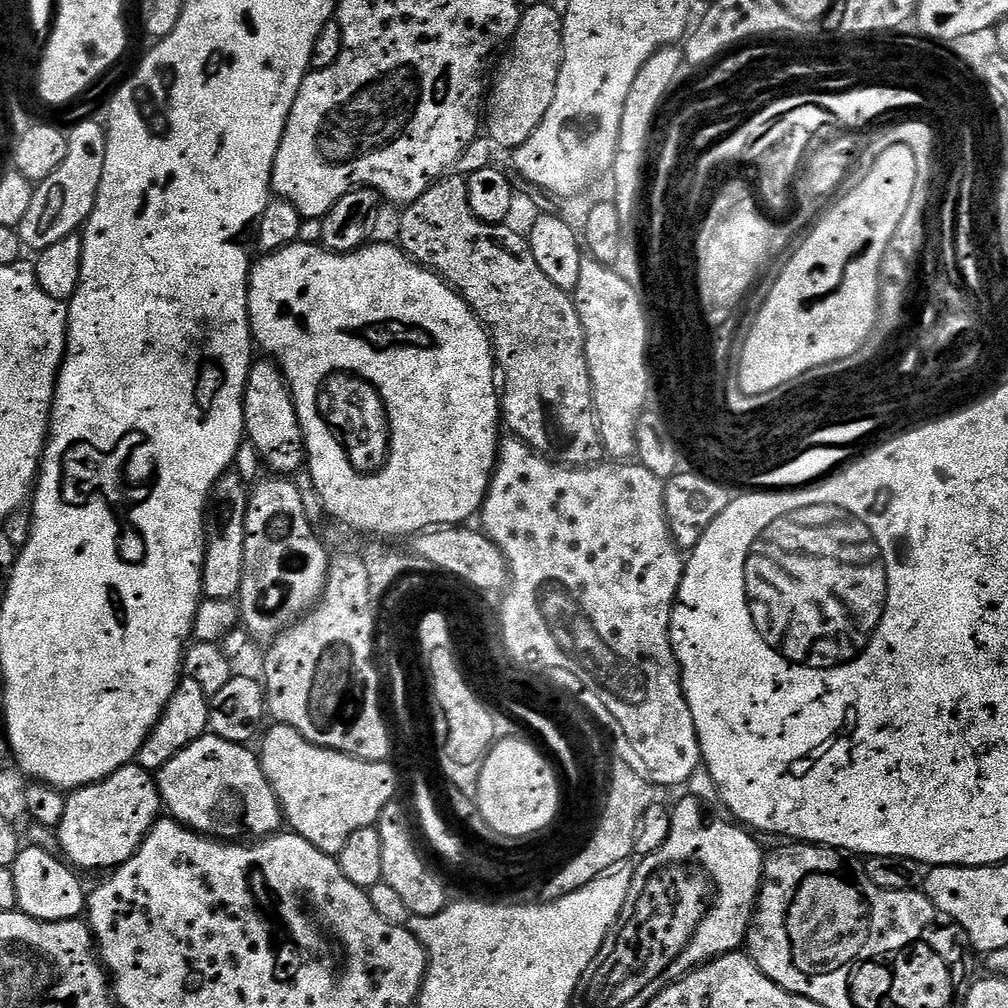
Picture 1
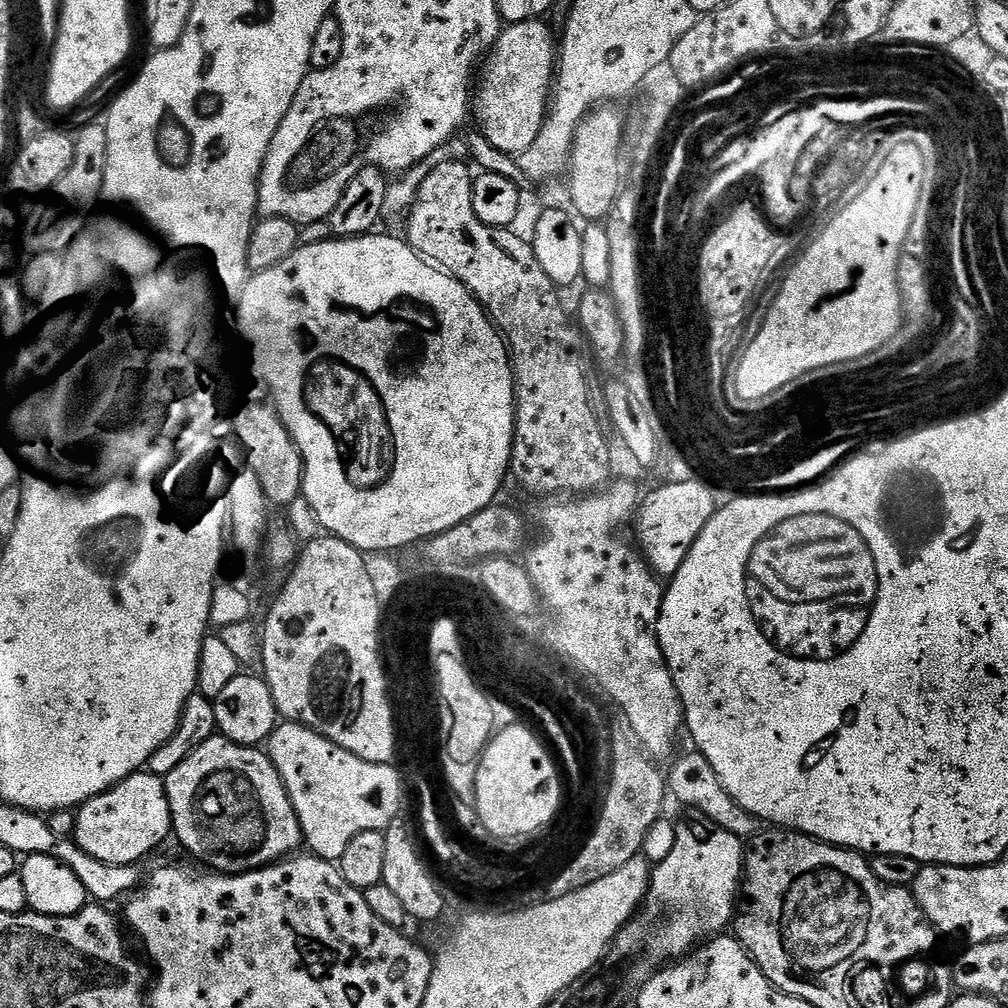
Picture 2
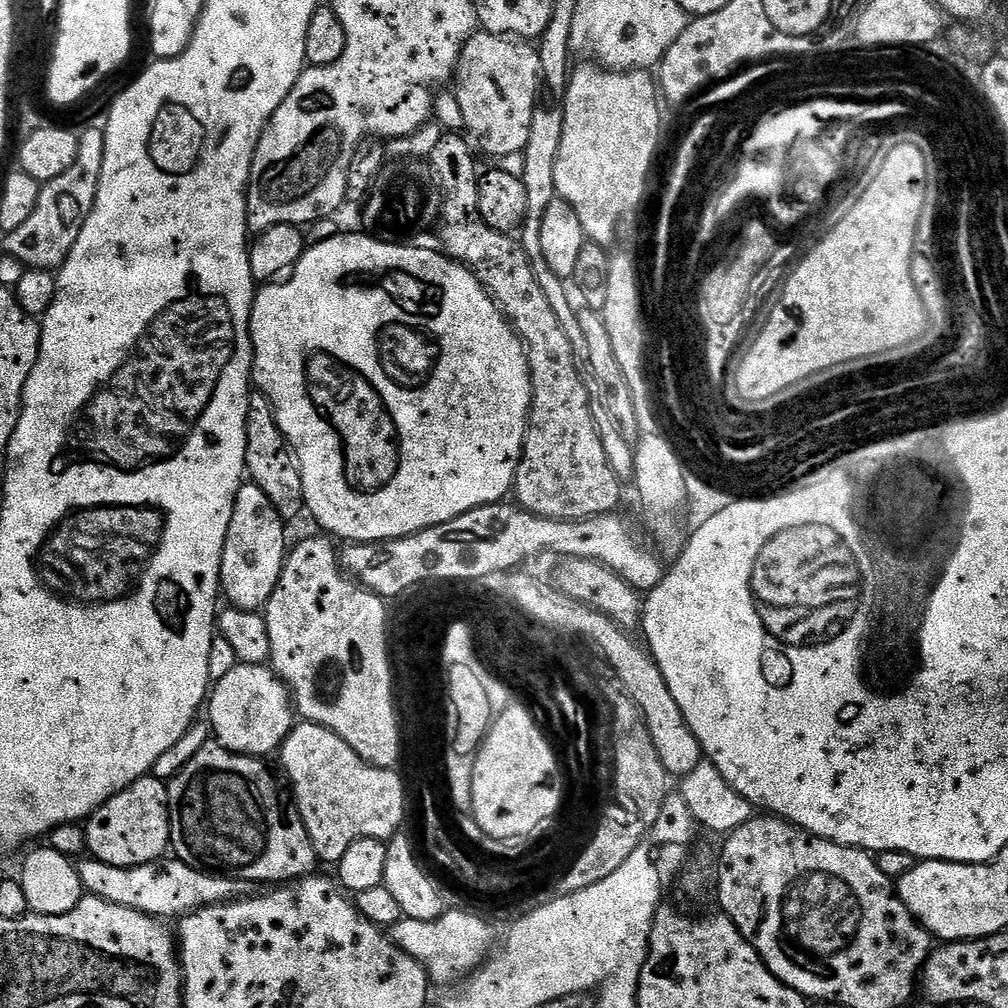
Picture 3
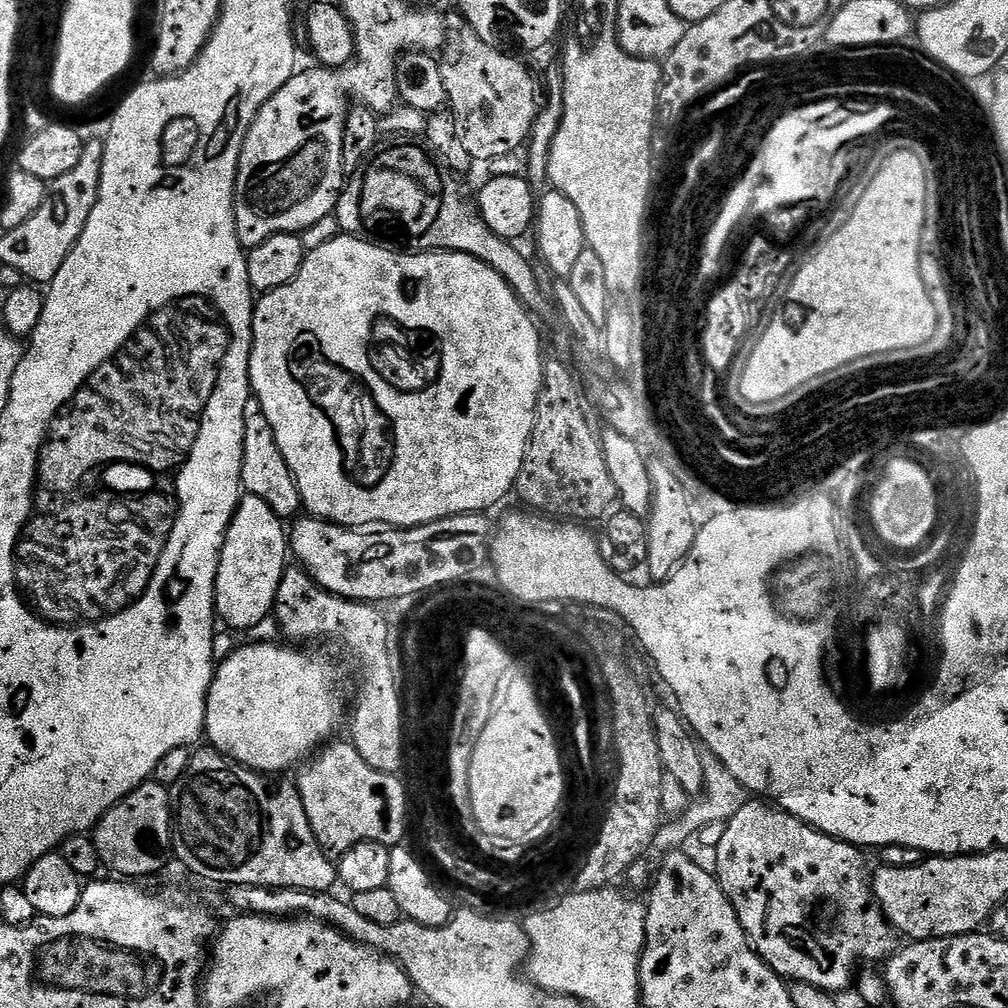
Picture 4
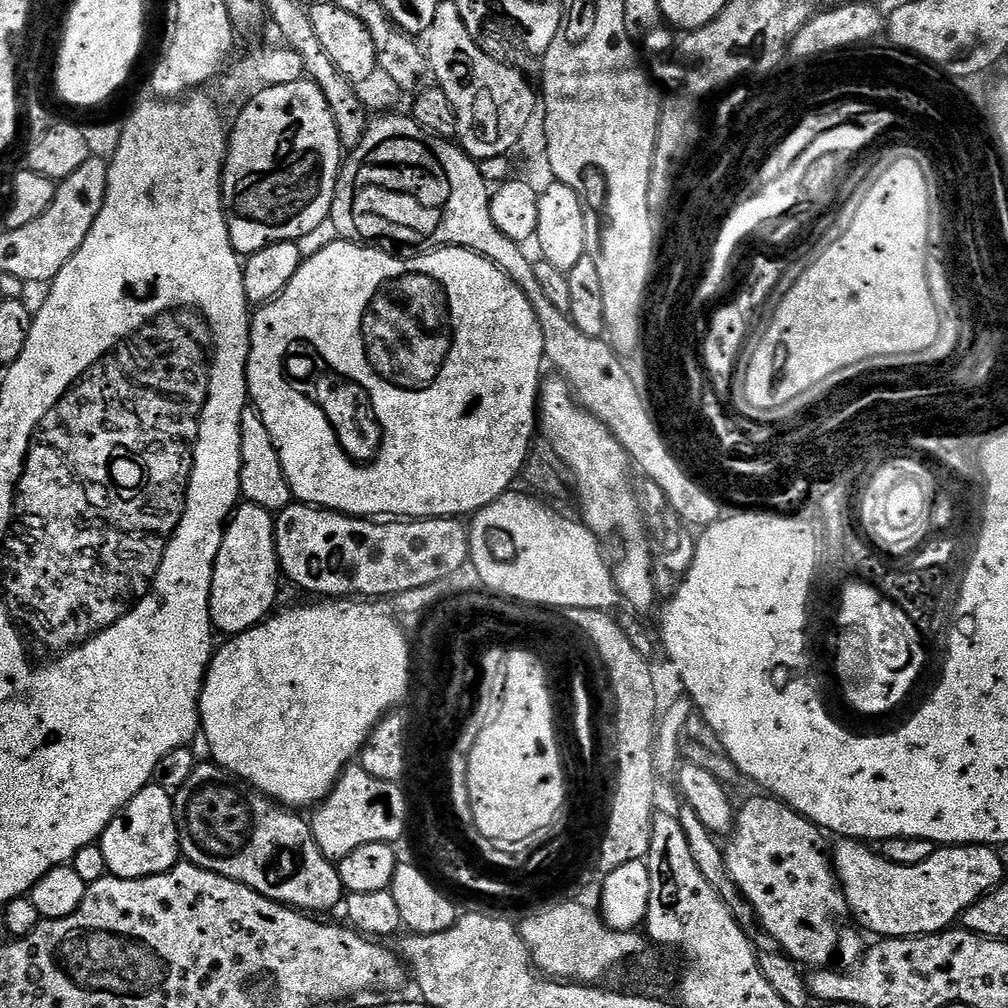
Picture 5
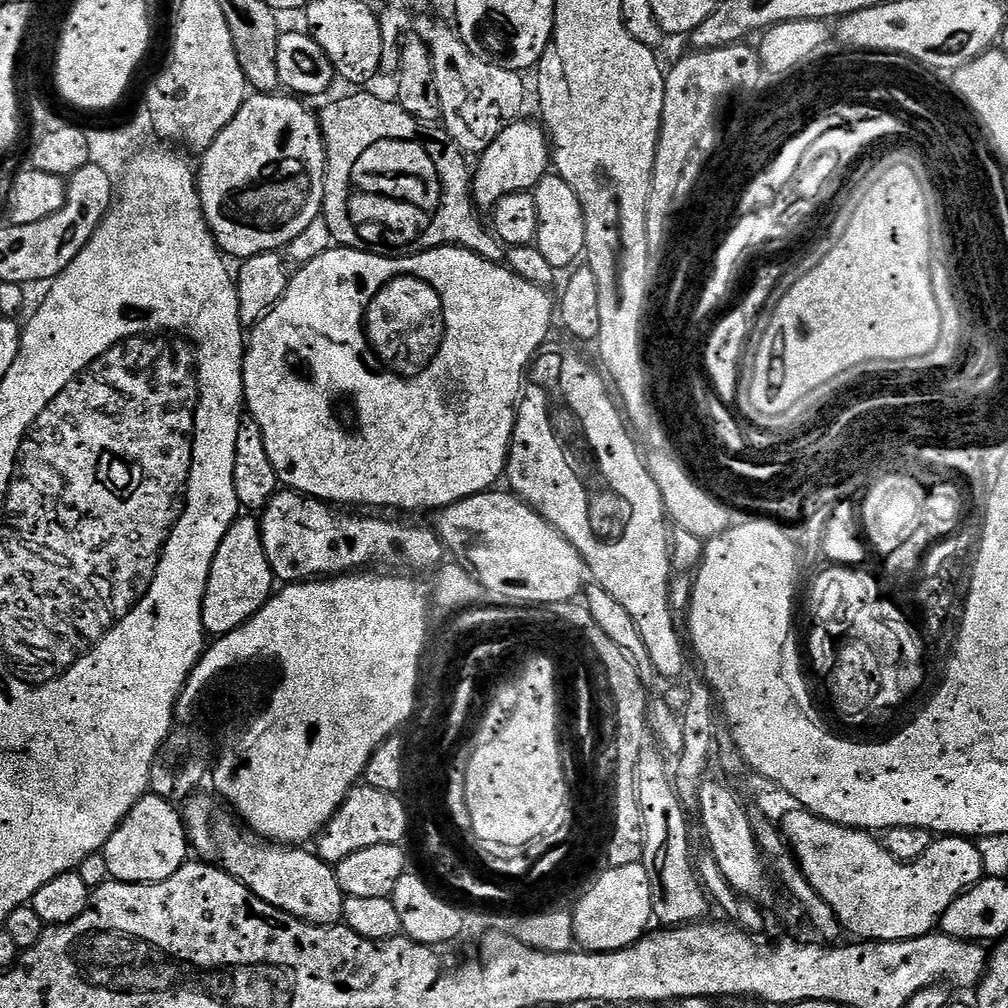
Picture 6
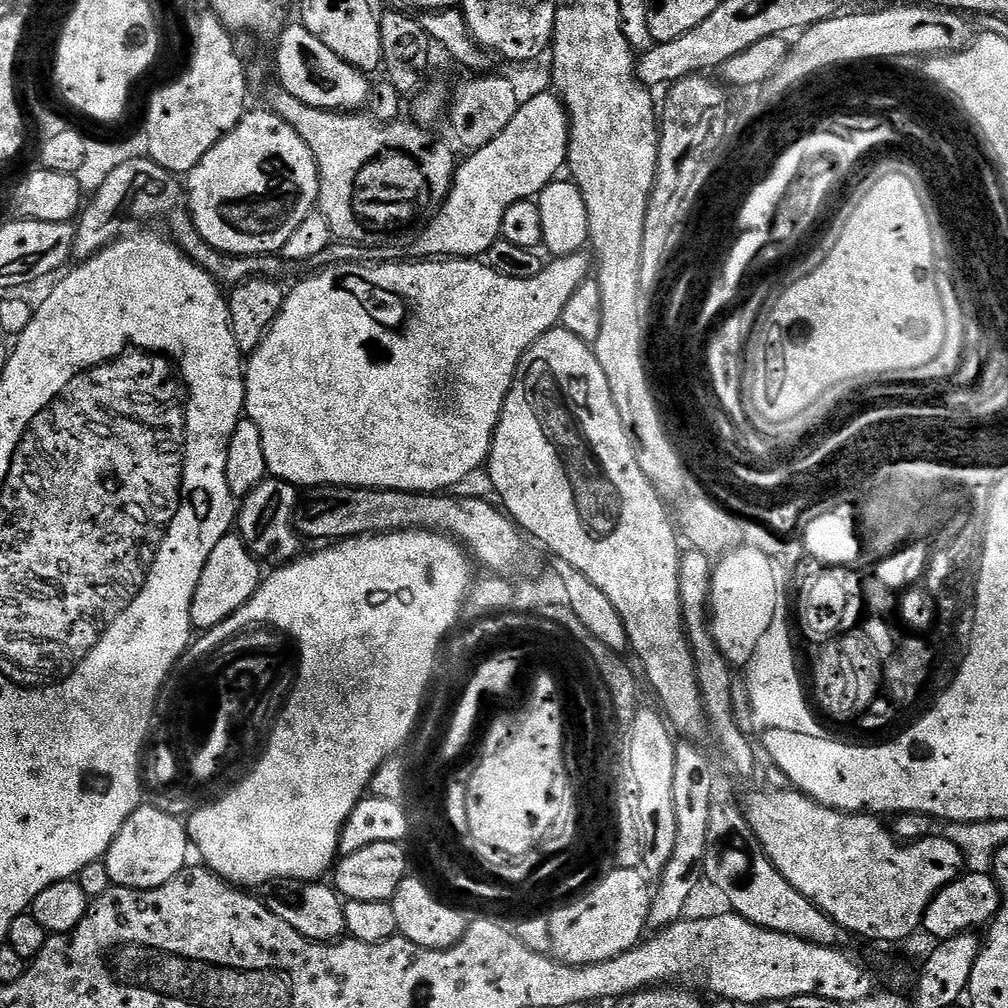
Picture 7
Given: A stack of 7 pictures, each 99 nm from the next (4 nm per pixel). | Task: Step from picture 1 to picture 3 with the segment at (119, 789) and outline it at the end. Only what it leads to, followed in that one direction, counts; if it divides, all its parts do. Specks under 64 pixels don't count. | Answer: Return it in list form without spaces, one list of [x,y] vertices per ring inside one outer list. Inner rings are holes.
[[[151,774],[143,776],[92,813],[86,821],[86,831],[88,852],[110,866],[129,868],[161,859],[169,851],[172,838],[167,783]]]

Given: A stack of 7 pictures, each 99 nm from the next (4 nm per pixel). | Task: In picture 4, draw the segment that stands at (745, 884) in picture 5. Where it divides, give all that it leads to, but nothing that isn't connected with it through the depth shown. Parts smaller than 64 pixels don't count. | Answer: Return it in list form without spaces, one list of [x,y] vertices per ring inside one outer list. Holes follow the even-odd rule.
[[[752,798],[728,820],[726,834],[714,849],[714,875],[730,906],[734,906],[734,914],[738,914],[738,922],[742,922],[742,930],[752,941],[756,953],[779,976],[788,982],[810,982],[810,986],[840,994],[847,984],[849,987],[853,983],[854,973],[861,965],[878,962],[874,960],[887,961],[902,944],[901,937],[872,895],[870,868],[868,872],[863,855],[857,845],[828,836],[784,809]]]

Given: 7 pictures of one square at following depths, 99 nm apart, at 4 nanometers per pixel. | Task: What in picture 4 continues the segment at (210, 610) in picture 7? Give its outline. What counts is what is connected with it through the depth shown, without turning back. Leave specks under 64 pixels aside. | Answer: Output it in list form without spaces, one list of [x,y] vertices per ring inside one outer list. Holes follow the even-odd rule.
[[[241,495],[240,505],[232,515],[232,521],[224,535],[224,545],[220,551],[218,574],[216,575],[216,615],[232,628],[256,628],[264,619],[273,615],[276,606],[278,586],[282,582],[286,565],[290,560],[290,536],[285,521],[281,520],[262,498]]]

